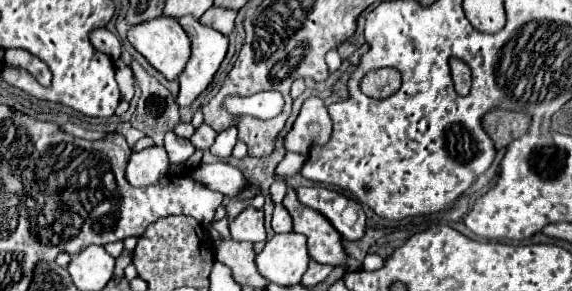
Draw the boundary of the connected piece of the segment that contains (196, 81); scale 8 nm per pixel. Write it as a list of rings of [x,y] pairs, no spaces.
[[[193,16],[181,18],[179,24],[183,26],[193,44],[191,60],[185,72],[179,76],[181,90],[177,96],[177,104],[179,108],[183,108],[191,106],[193,100],[211,84],[215,72],[219,70],[227,54],[229,40],[221,32],[199,24],[199,20],[195,20]]]

